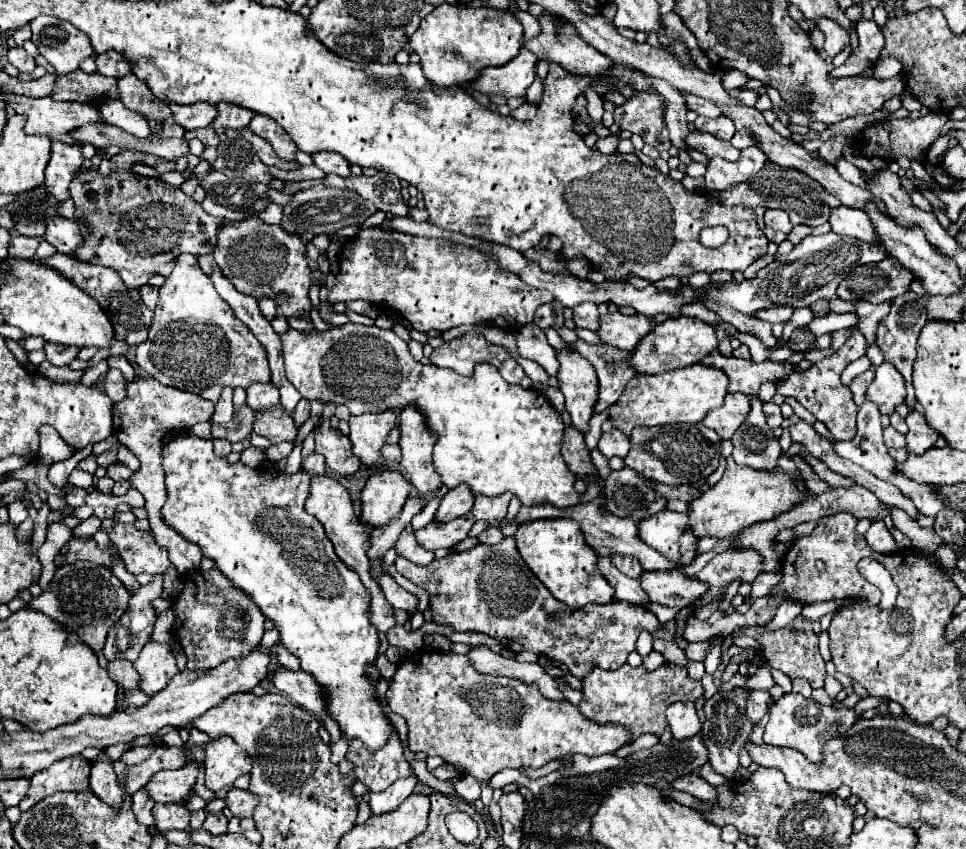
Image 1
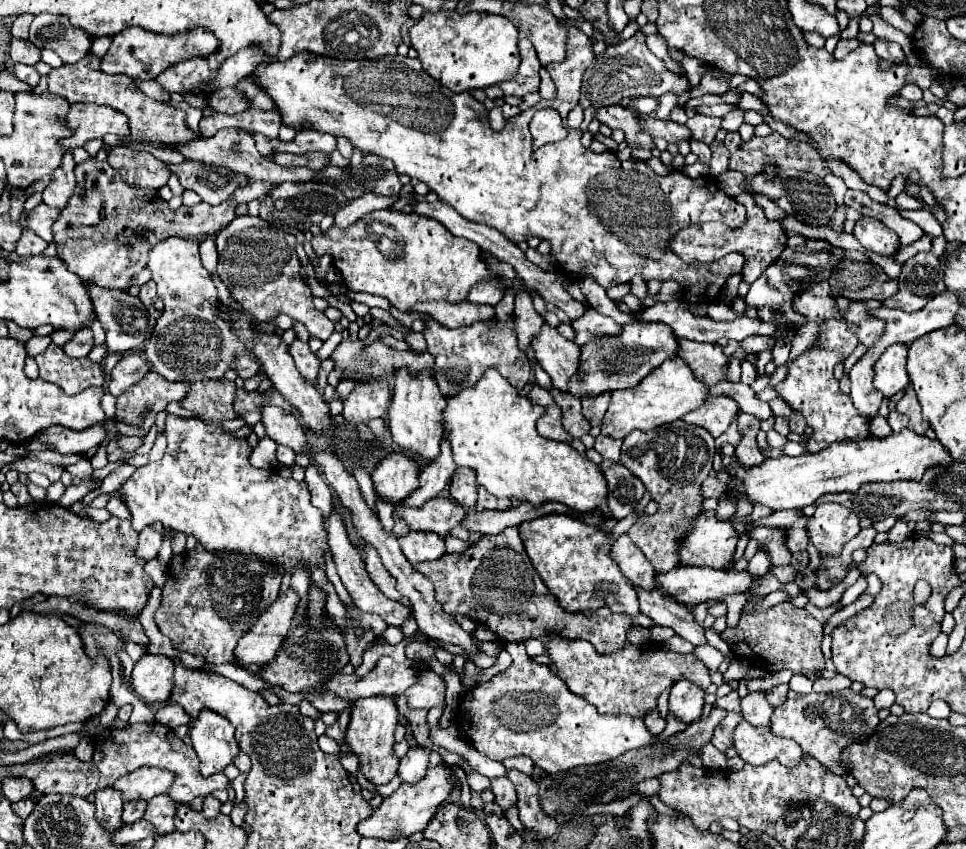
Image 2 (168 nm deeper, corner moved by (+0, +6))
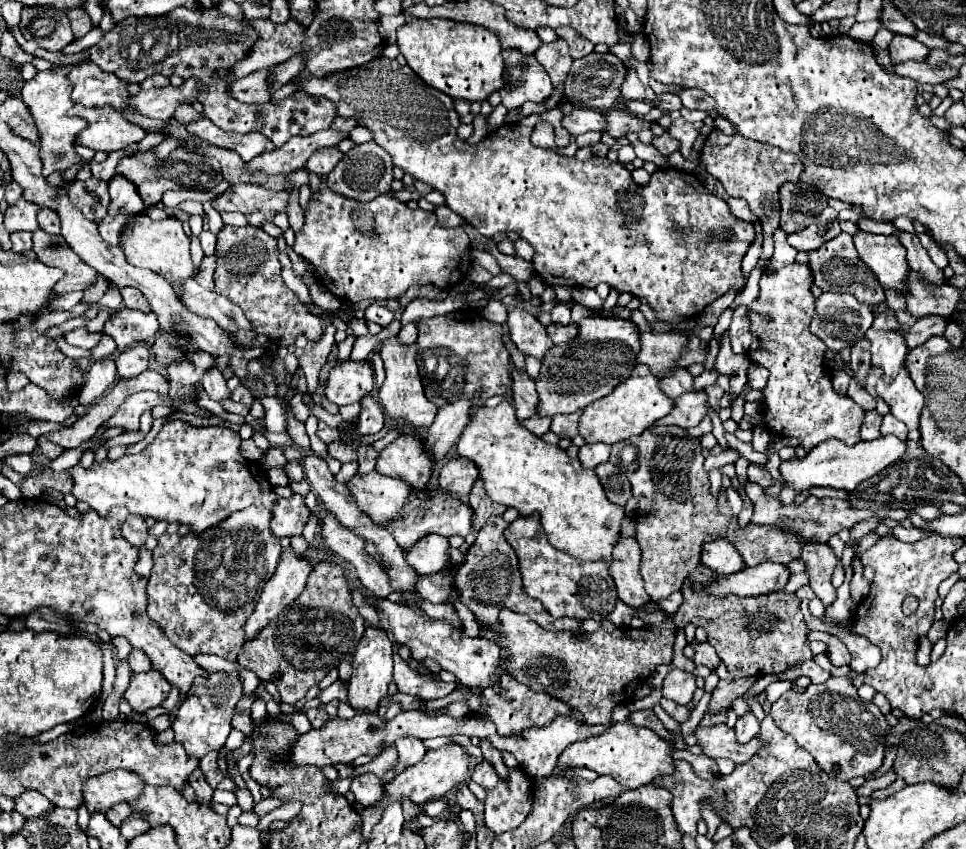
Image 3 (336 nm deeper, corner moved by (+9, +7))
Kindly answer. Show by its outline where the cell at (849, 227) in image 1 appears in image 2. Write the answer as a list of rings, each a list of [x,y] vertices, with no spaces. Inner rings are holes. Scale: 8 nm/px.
[[[862,217],[860,221],[856,221],[852,235],[866,249],[876,251],[876,253],[884,253],[884,255],[894,255],[894,251],[900,247],[898,235],[874,217]]]

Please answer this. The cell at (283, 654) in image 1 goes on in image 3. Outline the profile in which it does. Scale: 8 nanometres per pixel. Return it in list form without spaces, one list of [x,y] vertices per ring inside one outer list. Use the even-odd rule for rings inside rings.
[[[319,562],[307,578],[307,588],[289,604],[275,620],[271,620],[255,638],[247,640],[237,658],[255,674],[269,674],[281,700],[295,704],[305,698],[307,690],[319,684],[331,668],[349,658],[349,650],[361,640],[365,626],[361,614],[353,606],[351,590],[343,568],[331,562]]]

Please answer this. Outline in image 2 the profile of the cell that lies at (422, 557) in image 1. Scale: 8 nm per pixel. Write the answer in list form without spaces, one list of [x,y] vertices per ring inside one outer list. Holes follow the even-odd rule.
[[[410,531],[402,537],[398,537],[398,543],[410,563],[418,561],[434,561],[442,557],[444,551],[444,539],[434,535],[434,533],[418,533]]]

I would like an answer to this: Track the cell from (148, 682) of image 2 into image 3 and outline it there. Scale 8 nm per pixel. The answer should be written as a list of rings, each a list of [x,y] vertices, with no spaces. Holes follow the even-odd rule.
[[[157,670],[145,672],[145,674],[133,674],[131,684],[125,692],[125,700],[129,706],[137,712],[147,712],[149,708],[159,706],[171,690],[171,684],[161,678]]]

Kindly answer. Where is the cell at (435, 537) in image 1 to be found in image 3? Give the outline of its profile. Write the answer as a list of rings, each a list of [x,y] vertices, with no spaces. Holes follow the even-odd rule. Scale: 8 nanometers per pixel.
[[[379,472],[355,474],[349,482],[345,482],[355,504],[361,512],[365,512],[375,524],[385,524],[393,514],[401,512],[411,486],[399,478],[389,478]]]

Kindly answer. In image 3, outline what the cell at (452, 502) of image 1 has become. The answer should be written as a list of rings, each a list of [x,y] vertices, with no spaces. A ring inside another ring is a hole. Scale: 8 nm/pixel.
[[[453,458],[441,468],[439,486],[441,486],[441,490],[445,490],[449,494],[465,498],[477,478],[479,478],[477,466],[471,460]]]

